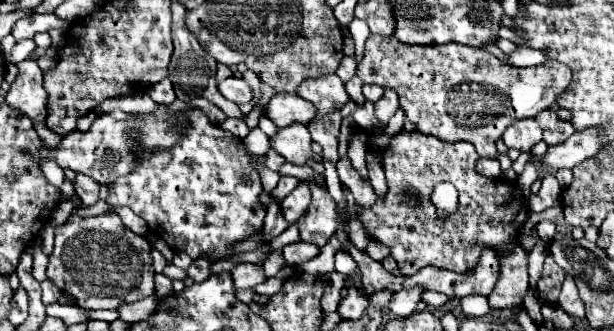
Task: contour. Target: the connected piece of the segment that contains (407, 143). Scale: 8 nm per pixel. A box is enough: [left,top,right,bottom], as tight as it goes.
[359,130,529,308]

